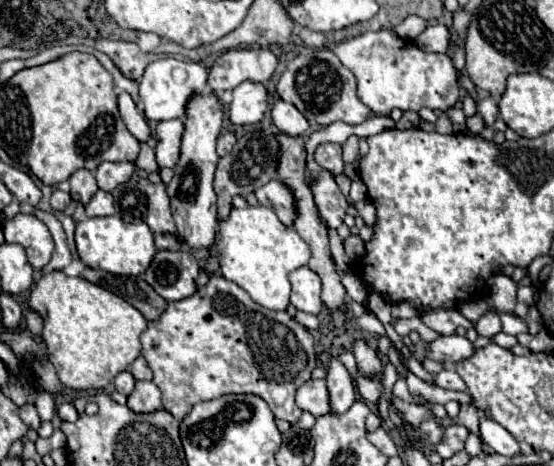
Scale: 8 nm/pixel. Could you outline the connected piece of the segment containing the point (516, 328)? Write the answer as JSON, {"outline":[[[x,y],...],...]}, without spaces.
{"outline":[[[500,314],[500,320],[502,320],[502,330],[508,332],[508,334],[520,334],[528,330],[526,320],[522,320],[522,318],[518,318],[518,316]]]}

